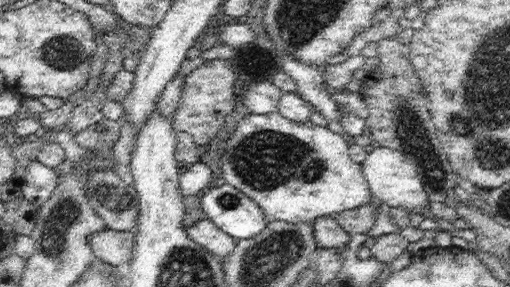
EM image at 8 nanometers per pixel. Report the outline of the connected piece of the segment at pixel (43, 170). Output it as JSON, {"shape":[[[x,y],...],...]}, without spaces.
{"shape":[[[32,161],[26,169],[26,181],[22,184],[24,199],[40,209],[52,196],[58,181],[54,168]]]}

